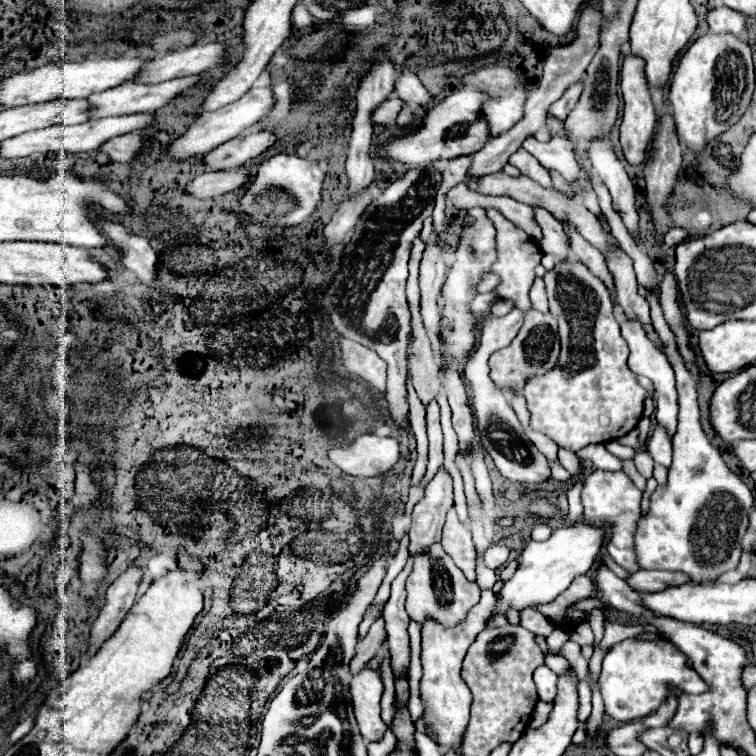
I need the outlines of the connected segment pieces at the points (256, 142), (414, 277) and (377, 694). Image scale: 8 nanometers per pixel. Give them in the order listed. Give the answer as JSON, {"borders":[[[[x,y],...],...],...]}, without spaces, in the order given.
{"borders":[[[[270,130],[254,132],[246,138],[234,138],[214,148],[204,156],[204,164],[210,170],[232,170],[244,166],[252,158],[266,152],[276,142],[276,136]]],[[[420,236],[414,240],[412,256],[410,256],[410,276],[408,276],[408,304],[412,312],[412,334],[414,334],[414,348],[408,356],[408,370],[412,376],[412,386],[422,400],[424,406],[428,406],[436,394],[440,392],[440,376],[438,376],[438,364],[432,354],[430,340],[426,336],[426,330],[422,326],[420,316],[420,288],[418,288],[418,266],[424,252],[424,242]]],[[[364,668],[360,674],[352,678],[352,702],[354,702],[354,714],[360,724],[362,736],[368,742],[376,742],[384,736],[388,730],[386,722],[380,718],[380,698],[384,692],[384,684],[380,676]]]]}

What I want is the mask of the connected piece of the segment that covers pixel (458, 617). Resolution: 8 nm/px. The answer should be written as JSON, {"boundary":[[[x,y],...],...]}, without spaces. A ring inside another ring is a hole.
{"boundary":[[[434,544],[426,556],[416,556],[414,572],[406,582],[406,592],[406,610],[410,618],[420,626],[424,626],[426,620],[438,620],[446,628],[454,628],[480,600],[478,584],[466,580],[466,576],[460,572],[460,568],[456,568],[452,558],[442,550],[440,544]]]}

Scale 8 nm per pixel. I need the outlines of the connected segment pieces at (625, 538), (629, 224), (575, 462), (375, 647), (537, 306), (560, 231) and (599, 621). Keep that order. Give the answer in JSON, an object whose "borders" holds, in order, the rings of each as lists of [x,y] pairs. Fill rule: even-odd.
{"borders":[[[[594,470],[584,480],[584,488],[582,488],[584,522],[610,528],[608,552],[628,572],[640,570],[640,566],[636,564],[636,552],[634,552],[634,532],[636,532],[636,522],[640,518],[640,500],[642,500],[642,492],[632,484],[632,480],[624,472]]],[[[596,138],[588,146],[588,154],[590,154],[592,168],[596,170],[596,174],[600,176],[600,180],[610,190],[612,204],[614,204],[616,212],[620,214],[624,226],[634,236],[636,244],[642,246],[640,232],[638,232],[638,212],[636,212],[636,206],[634,206],[636,188],[630,182],[630,178],[628,178],[628,174],[626,174],[626,170],[622,166],[622,162],[616,158],[616,154],[612,150],[612,142]]],[[[560,448],[558,460],[560,460],[560,464],[562,464],[572,476],[580,476],[580,472],[582,472],[582,462],[580,462],[580,458],[578,458],[574,452],[568,452],[568,450],[562,450],[562,448]]],[[[380,616],[372,626],[370,626],[370,632],[366,634],[364,640],[358,642],[358,648],[356,648],[356,656],[350,664],[352,672],[356,674],[360,668],[364,668],[368,664],[370,658],[374,658],[374,654],[380,652],[380,648],[386,644],[386,628],[384,628],[384,618]]],[[[536,278],[529,293],[532,308],[540,312],[548,312],[548,296],[546,296],[546,288],[544,288],[542,278]]],[[[534,208],[534,210],[536,210],[536,222],[542,228],[542,240],[546,240],[546,242],[540,242],[542,252],[552,254],[558,262],[568,260],[570,258],[568,238],[564,236],[564,228],[560,228],[560,222],[548,210],[542,210],[542,208]]],[[[593,609],[589,618],[589,625],[595,636],[595,646],[599,645],[604,636],[605,615],[601,609]]]]}

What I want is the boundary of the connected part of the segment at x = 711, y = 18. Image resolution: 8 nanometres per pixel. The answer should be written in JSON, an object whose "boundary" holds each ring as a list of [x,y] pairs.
{"boundary":[[[716,6],[714,10],[708,12],[708,24],[710,32],[714,34],[732,34],[736,38],[742,38],[746,30],[746,16],[726,6]]]}

